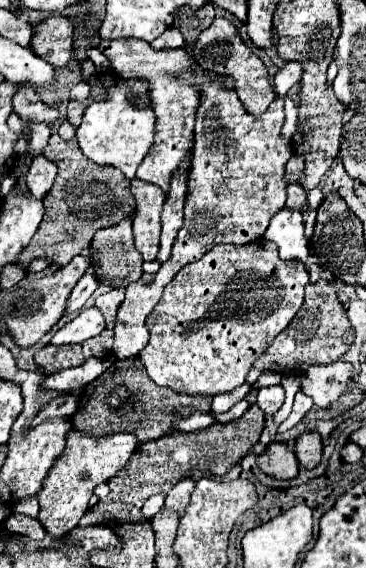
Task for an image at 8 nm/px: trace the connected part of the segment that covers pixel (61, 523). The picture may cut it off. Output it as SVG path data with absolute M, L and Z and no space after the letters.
M70 431L64 455L56 459L56 467L52 467L48 479L44 479L44 487L40 489L38 495L40 501L38 521L44 525L44 529L50 535L62 535L76 527L78 521L88 511L88 499L92 497L94 487L118 475L122 467L130 461L132 451L136 451L136 447L138 447L136 437L128 433L112 433L110 437L96 439L80 435L78 431Z

